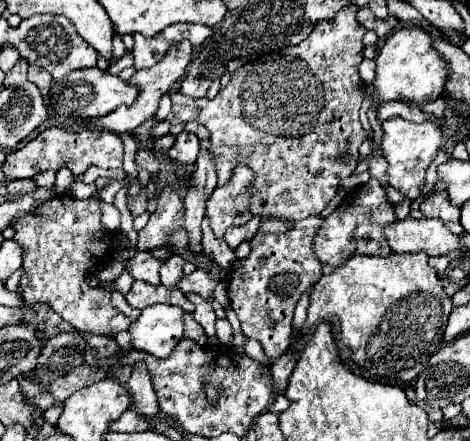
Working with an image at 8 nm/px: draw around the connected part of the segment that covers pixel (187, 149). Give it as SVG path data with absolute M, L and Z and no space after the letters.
M182 131L176 137L176 143L172 145L172 149L166 153L170 161L174 163L182 163L182 165L194 165L196 163L196 155L200 151L198 145L198 137L194 133L186 133Z

